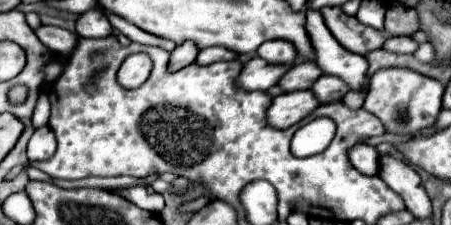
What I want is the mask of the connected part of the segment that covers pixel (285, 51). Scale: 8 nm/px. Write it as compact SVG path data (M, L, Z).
M271 40L261 44L257 54L269 64L291 64L297 58L297 50L287 40Z

